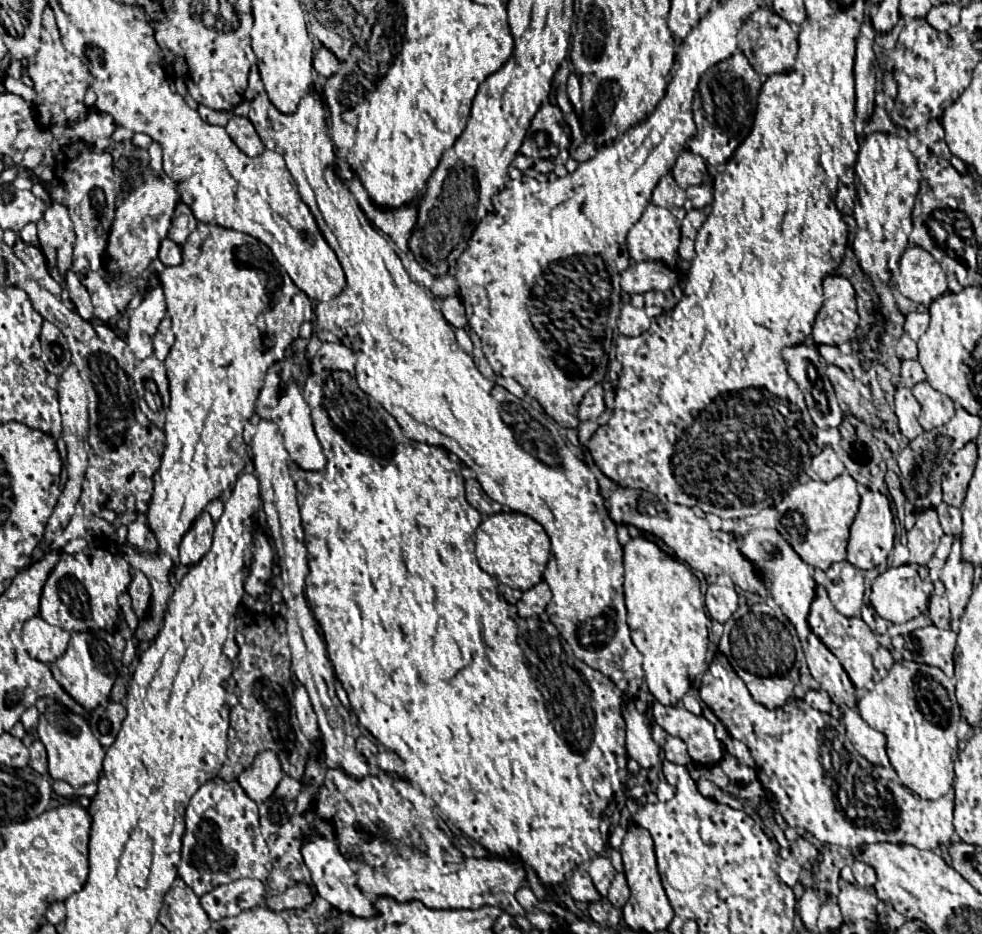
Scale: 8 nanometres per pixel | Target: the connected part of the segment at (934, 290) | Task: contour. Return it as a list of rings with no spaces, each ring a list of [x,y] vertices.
[[[907,247],[901,257],[901,279],[897,291],[919,305],[931,305],[947,291],[943,267],[921,247]]]

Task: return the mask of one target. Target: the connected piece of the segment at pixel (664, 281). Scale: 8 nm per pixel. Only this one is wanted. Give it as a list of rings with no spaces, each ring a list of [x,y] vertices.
[[[635,263],[621,275],[621,287],[625,292],[645,294],[649,291],[667,293],[677,285],[677,271],[669,269],[665,263]]]

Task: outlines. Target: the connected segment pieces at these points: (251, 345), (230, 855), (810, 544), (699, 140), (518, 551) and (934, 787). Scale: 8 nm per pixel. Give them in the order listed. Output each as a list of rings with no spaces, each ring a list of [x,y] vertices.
[[[199,223],[197,229],[189,235],[189,241],[183,245],[183,261],[175,267],[165,267],[165,271],[159,275],[159,281],[161,281],[161,287],[163,287],[163,293],[165,293],[165,301],[167,301],[167,317],[171,321],[171,329],[175,331],[175,343],[171,347],[171,353],[167,355],[165,359],[165,377],[167,377],[167,387],[169,387],[169,393],[171,393],[171,401],[169,401],[169,409],[171,413],[167,413],[165,417],[165,423],[163,423],[163,433],[165,433],[165,449],[163,449],[163,457],[161,457],[161,467],[159,471],[155,473],[155,479],[153,479],[153,497],[151,497],[151,503],[149,503],[149,509],[147,509],[147,525],[157,531],[161,535],[161,541],[163,541],[163,551],[159,557],[135,557],[151,575],[151,587],[153,587],[153,615],[149,615],[147,619],[141,621],[139,629],[137,629],[137,639],[153,639],[153,635],[159,631],[159,613],[165,609],[165,603],[167,603],[167,597],[169,597],[169,587],[167,587],[167,569],[169,569],[169,561],[171,557],[177,553],[177,545],[181,541],[181,537],[185,535],[185,531],[189,531],[189,527],[197,521],[197,517],[203,513],[203,507],[219,497],[219,493],[223,489],[227,489],[233,481],[236,481],[240,473],[243,471],[245,461],[245,442],[243,439],[243,429],[245,423],[253,416],[255,411],[255,405],[257,405],[257,397],[259,397],[259,391],[263,387],[263,375],[267,373],[267,369],[275,363],[275,361],[281,361],[285,357],[285,349],[295,341],[295,337],[299,335],[299,329],[303,323],[311,321],[313,319],[313,307],[311,307],[311,301],[307,299],[305,293],[301,293],[293,281],[289,279],[287,273],[283,273],[279,269],[279,263],[269,255],[267,249],[261,251],[261,247],[257,243],[251,243],[247,241],[245,235],[241,233],[235,233],[233,229],[223,229],[223,227],[213,227],[213,225],[207,225],[207,223]]]
[[[219,777],[205,781],[199,791],[191,797],[189,807],[199,817],[189,817],[187,833],[183,839],[179,875],[203,895],[215,885],[231,883],[241,877],[253,877],[259,881],[269,881],[273,863],[265,837],[259,831],[259,813],[257,803],[245,795],[235,779],[223,781]]]
[[[841,473],[837,479],[827,483],[805,481],[797,485],[775,509],[781,513],[781,517],[787,517],[791,513],[801,515],[803,531],[799,531],[801,535],[793,533],[793,537],[789,537],[789,543],[805,563],[826,572],[833,563],[839,563],[845,559],[849,527],[857,515],[857,507],[859,507],[857,483],[849,473]]]
[[[737,51],[729,59],[721,61],[715,67],[715,85],[713,85],[711,95],[707,99],[701,97],[701,105],[693,105],[693,119],[695,119],[697,131],[695,131],[693,139],[687,143],[687,149],[691,153],[703,157],[709,167],[727,163],[731,159],[733,151],[747,139],[747,135],[753,127],[759,91],[761,91],[759,75],[747,63],[747,59],[745,59],[745,55],[741,55],[741,51]]]
[[[495,513],[487,517],[475,539],[475,555],[479,567],[489,573],[499,585],[527,591],[535,587],[549,559],[549,537],[537,521],[521,513]]]
[[[895,663],[887,677],[857,701],[857,709],[869,727],[887,737],[889,761],[901,785],[923,799],[947,795],[955,779],[953,753],[959,725],[953,679],[947,679],[941,669],[931,665]]]

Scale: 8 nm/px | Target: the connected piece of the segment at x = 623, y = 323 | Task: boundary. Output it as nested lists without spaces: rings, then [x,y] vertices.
[[[624,304],[620,317],[617,321],[617,328],[620,334],[637,337],[643,331],[649,329],[649,319],[645,315],[645,309],[637,309],[631,304]]]

